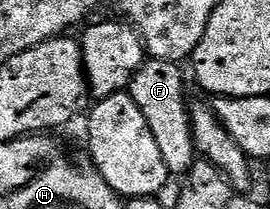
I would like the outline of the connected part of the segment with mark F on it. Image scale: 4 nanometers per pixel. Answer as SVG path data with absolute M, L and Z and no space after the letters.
M146 58L127 88L127 93L135 101L135 105L139 105L139 113L143 113L143 117L147 117L147 125L151 129L152 136L155 137L156 144L159 145L159 153L163 153L163 161L167 165L167 169L177 177L184 176L195 158L193 130L189 120L191 107L190 104L185 104L185 79L181 76L181 70L182 68L178 64L171 61Z

